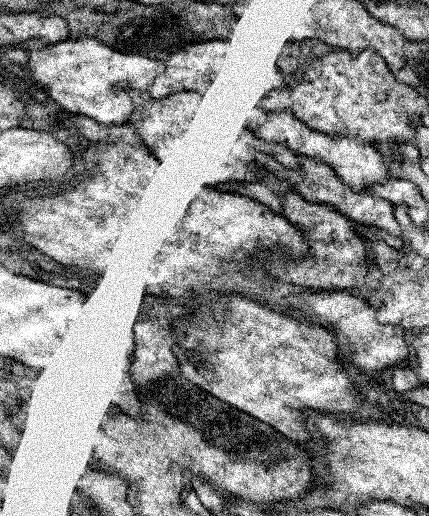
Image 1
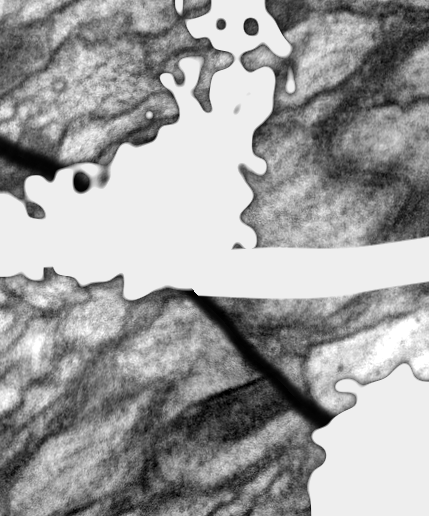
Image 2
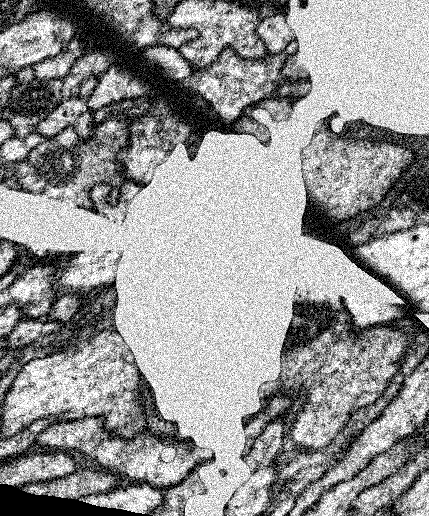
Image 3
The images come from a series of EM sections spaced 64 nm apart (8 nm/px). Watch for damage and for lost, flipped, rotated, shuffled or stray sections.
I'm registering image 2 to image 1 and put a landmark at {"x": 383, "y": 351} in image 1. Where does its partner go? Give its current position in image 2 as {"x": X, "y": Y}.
{"x": 80, "y": 331}

